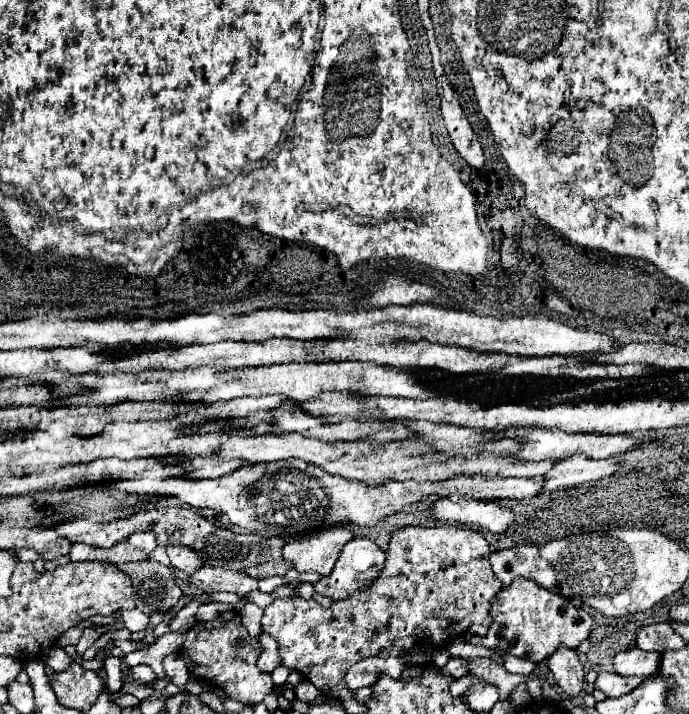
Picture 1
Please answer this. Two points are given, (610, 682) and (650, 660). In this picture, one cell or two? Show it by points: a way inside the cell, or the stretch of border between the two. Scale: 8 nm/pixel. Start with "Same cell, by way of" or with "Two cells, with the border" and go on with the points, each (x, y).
Two cells, with the border (613, 671), (615, 673), (618, 673), (619, 675), (624, 675), (625, 677), (639, 676), (644, 678)

